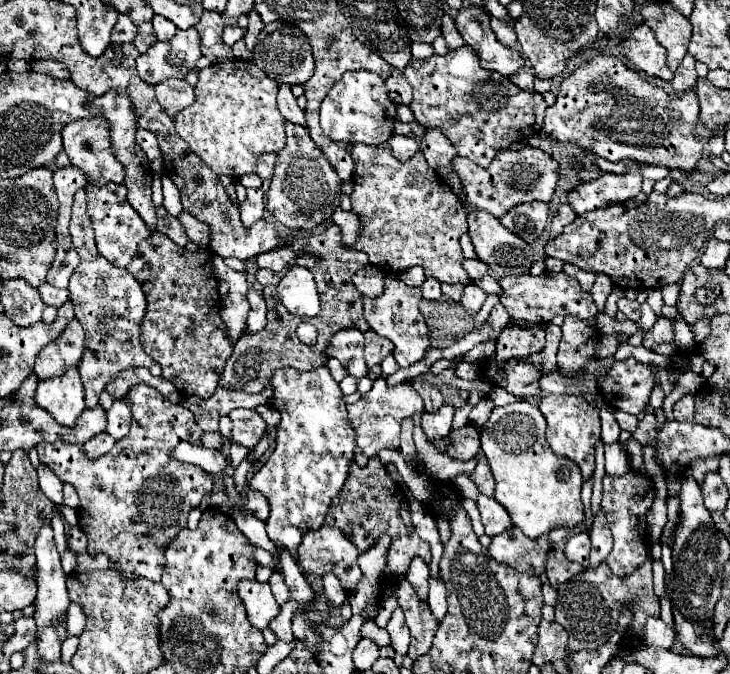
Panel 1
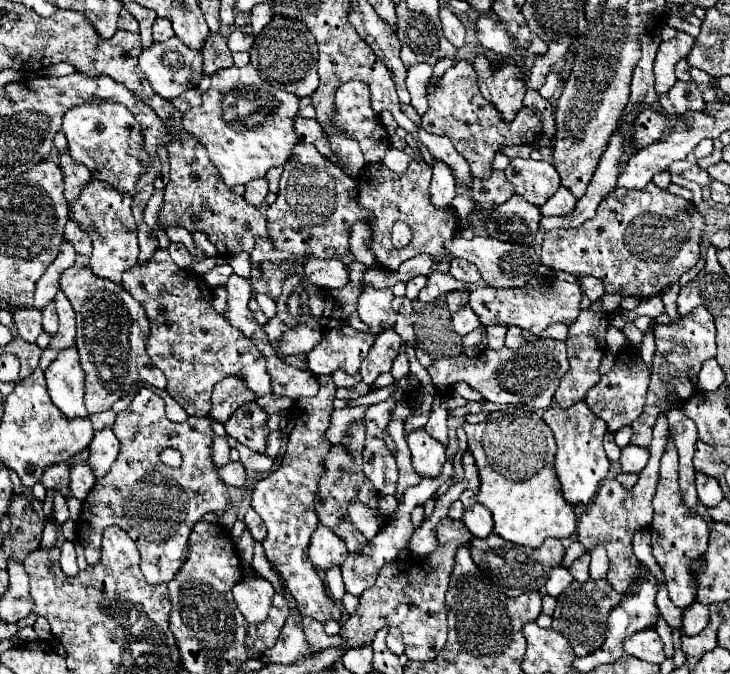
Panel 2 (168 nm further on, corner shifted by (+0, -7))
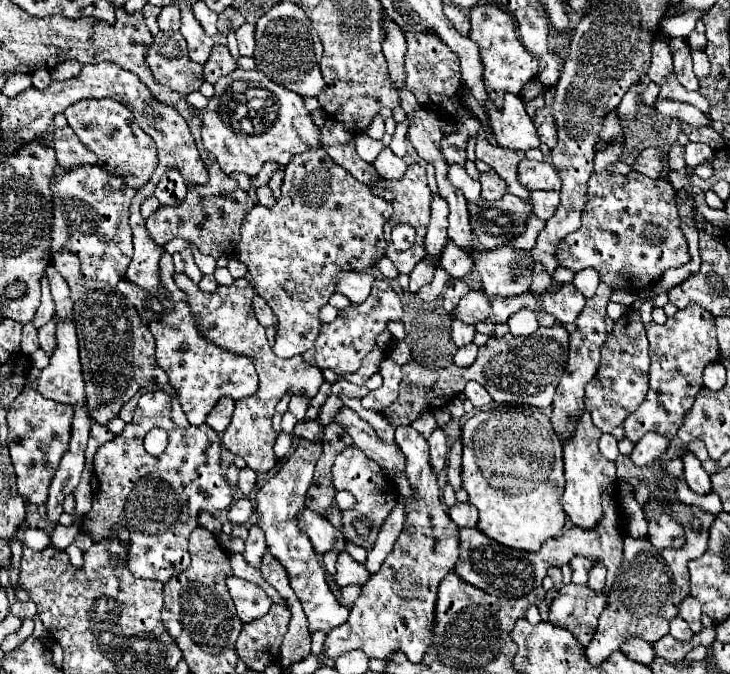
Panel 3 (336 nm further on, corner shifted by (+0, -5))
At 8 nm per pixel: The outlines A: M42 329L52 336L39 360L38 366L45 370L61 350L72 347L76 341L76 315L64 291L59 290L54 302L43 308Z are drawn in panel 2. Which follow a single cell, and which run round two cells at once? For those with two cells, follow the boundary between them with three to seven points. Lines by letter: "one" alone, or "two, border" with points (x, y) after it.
A: two, border (54, 302), (55, 315), (58, 318), (57, 330), (54, 336)

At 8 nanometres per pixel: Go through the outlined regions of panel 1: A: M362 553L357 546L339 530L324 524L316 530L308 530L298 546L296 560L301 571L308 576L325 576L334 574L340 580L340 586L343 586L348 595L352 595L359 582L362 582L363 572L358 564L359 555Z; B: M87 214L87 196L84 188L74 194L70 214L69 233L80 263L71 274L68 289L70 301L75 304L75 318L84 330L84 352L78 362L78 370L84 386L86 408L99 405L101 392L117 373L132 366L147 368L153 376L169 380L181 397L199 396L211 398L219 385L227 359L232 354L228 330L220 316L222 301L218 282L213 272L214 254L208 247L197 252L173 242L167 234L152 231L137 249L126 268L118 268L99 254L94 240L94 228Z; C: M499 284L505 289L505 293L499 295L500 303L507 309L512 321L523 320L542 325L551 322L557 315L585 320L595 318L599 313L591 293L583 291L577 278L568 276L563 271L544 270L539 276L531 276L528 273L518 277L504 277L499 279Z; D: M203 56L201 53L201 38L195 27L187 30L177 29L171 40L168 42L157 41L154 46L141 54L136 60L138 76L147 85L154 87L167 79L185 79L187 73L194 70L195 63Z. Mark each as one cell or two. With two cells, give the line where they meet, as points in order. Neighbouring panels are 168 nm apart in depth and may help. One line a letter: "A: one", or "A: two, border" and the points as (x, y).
A: one
B: two, border (126, 268), (141, 286), (147, 302), (139, 324), (139, 346), (158, 365), (162, 375)
C: one
D: one

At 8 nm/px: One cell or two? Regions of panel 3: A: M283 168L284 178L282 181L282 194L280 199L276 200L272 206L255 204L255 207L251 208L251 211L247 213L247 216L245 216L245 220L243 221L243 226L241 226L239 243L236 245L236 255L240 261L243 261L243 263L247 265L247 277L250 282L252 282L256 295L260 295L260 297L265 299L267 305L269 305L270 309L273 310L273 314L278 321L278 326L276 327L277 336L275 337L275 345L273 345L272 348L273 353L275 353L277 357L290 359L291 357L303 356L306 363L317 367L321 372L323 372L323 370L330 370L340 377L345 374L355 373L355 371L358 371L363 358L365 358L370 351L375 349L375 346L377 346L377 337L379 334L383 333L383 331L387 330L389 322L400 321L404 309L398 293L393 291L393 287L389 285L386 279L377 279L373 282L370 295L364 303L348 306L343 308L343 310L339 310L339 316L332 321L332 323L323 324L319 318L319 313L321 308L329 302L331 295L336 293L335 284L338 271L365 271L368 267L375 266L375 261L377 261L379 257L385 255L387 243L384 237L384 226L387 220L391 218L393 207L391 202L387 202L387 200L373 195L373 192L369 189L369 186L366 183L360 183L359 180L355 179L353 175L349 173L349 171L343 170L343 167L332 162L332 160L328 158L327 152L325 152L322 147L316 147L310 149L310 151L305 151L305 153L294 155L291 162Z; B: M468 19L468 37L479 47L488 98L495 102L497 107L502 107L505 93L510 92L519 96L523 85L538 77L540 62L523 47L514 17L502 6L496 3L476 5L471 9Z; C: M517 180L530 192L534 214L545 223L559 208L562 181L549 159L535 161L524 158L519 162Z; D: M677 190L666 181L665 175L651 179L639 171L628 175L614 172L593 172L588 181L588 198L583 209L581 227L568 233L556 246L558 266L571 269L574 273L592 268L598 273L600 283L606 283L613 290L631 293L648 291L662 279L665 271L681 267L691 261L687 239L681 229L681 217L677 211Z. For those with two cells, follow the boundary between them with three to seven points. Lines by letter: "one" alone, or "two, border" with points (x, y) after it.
A: two, border (324, 324), (318, 330), (314, 345), (301, 355)
B: one
C: two, border (529, 191), (536, 189), (559, 191)
D: one

